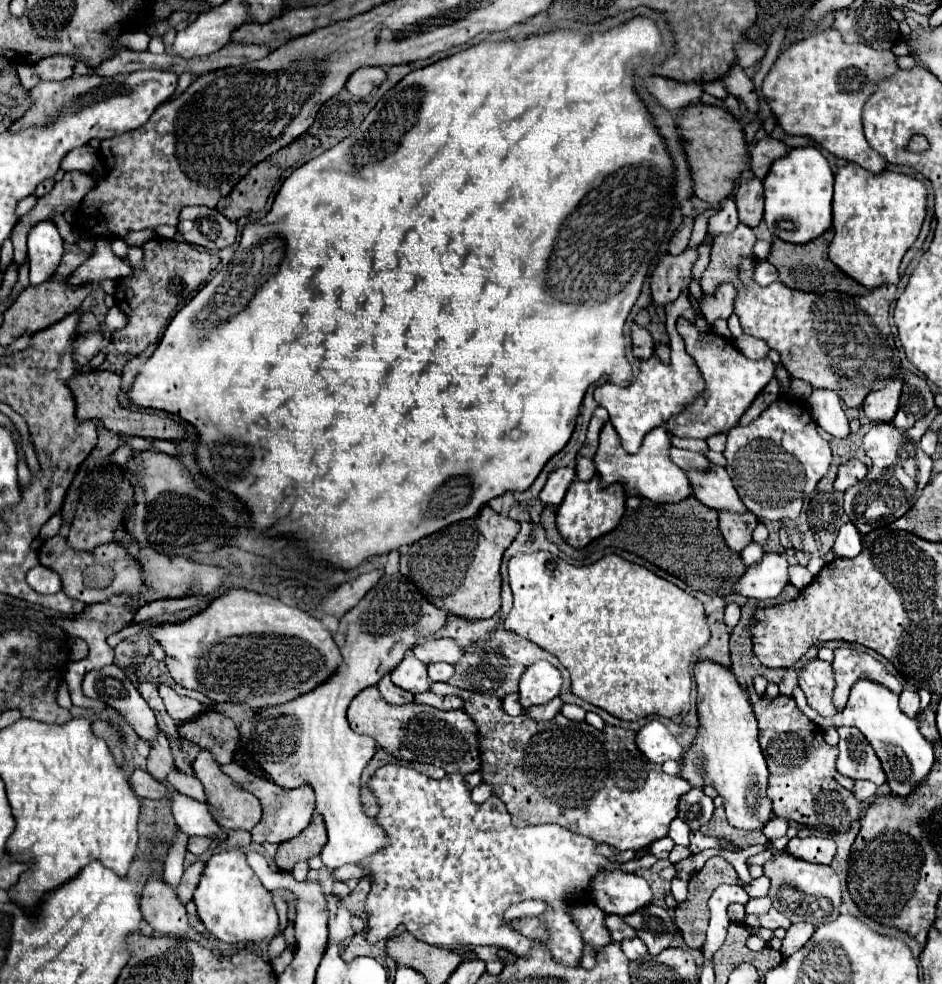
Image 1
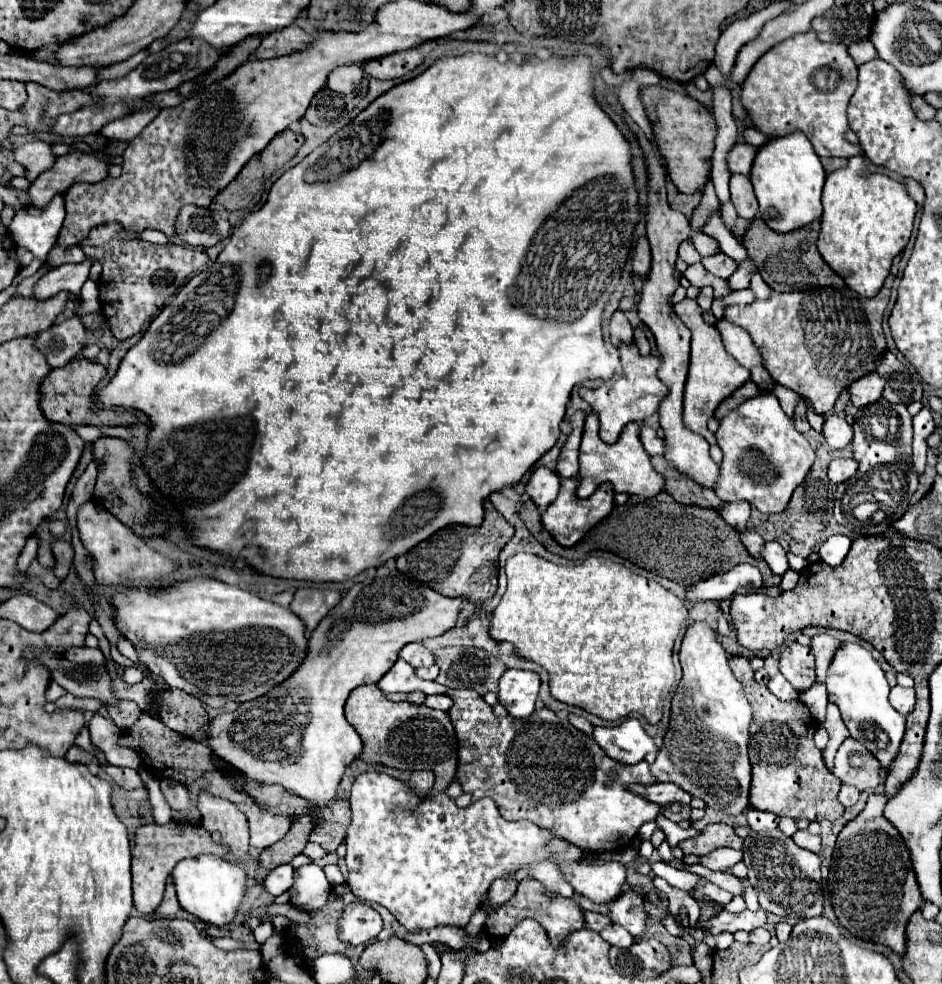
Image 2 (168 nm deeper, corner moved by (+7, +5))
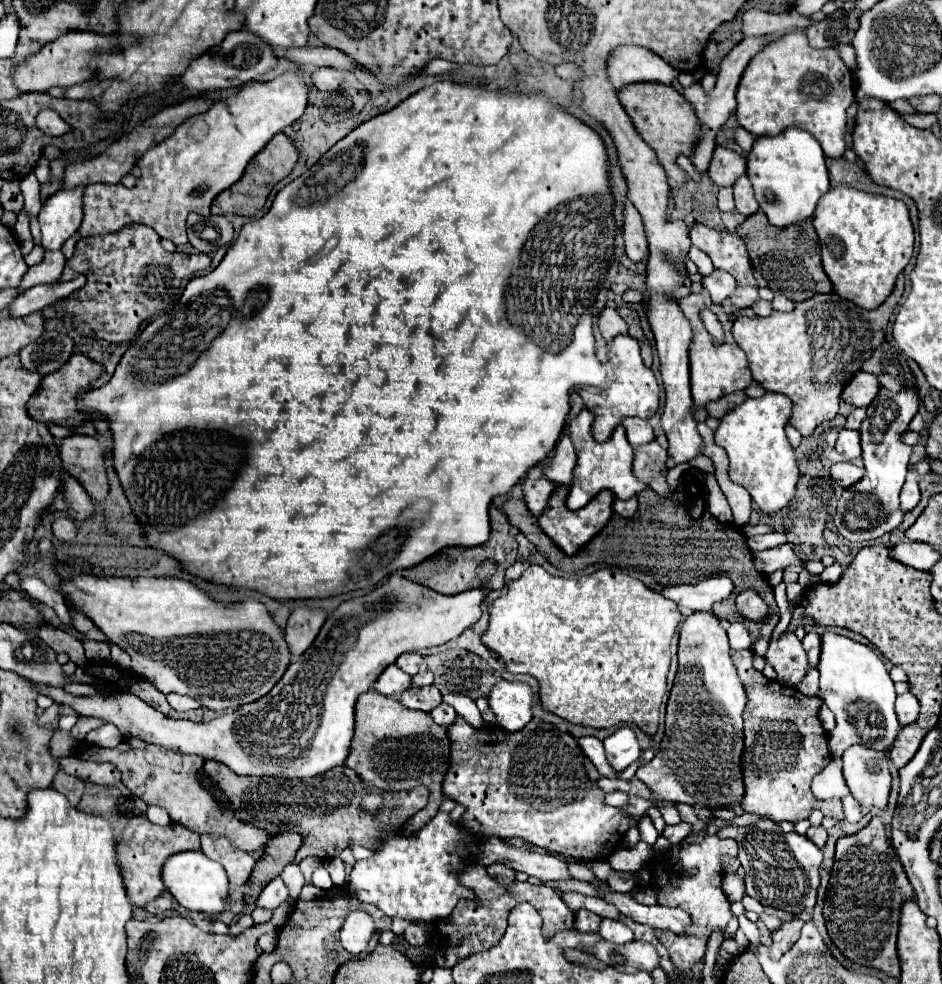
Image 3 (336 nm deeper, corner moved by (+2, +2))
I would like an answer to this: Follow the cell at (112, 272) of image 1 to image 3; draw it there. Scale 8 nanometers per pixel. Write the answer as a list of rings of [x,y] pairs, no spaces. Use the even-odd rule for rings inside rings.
[[[80,274],[68,282],[54,282],[54,284],[40,284],[34,286],[30,290],[26,290],[22,296],[18,296],[18,300],[14,300],[10,304],[10,314],[12,316],[26,316],[32,312],[38,312],[54,302],[64,300],[66,296],[74,294],[76,290],[80,290],[86,284],[86,276]]]

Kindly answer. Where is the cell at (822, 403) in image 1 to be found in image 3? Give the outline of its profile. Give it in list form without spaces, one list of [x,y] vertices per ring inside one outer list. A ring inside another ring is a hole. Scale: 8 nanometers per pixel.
[[[842,428],[838,432],[838,442],[836,442],[836,450],[852,460],[852,458],[858,458],[860,456],[860,432],[858,430],[848,430],[848,428]]]

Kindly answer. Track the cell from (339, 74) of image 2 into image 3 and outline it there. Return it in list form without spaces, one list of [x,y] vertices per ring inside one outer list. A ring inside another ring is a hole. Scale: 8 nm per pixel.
[[[320,68],[312,74],[312,84],[324,92],[340,90],[342,82],[344,82],[344,72],[336,68]]]

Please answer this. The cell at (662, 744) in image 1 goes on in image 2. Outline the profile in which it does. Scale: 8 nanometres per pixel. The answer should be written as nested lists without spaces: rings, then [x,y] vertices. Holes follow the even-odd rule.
[[[625,719],[617,727],[595,727],[593,733],[597,745],[609,753],[615,761],[625,765],[639,763],[647,753],[657,751],[653,739],[645,733],[639,719]]]

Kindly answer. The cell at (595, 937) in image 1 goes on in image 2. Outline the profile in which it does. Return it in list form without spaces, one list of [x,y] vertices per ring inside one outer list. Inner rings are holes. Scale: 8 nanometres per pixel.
[[[525,877],[523,881],[519,881],[519,887],[517,887],[517,893],[503,905],[499,907],[493,907],[489,909],[487,913],[487,919],[485,919],[485,925],[483,929],[493,935],[493,937],[505,937],[511,933],[511,927],[521,921],[521,919],[535,919],[543,925],[543,929],[547,931],[551,943],[557,947],[561,945],[563,937],[569,935],[571,931],[577,931],[581,927],[585,927],[585,919],[583,919],[583,911],[579,909],[579,905],[573,901],[573,899],[565,899],[565,897],[549,897],[547,889],[533,877]]]

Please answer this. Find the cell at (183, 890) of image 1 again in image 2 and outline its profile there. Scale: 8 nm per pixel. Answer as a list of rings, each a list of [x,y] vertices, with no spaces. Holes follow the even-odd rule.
[[[169,883],[167,889],[165,889],[165,897],[163,897],[161,905],[157,907],[157,913],[161,917],[177,917],[175,913],[179,913],[179,911],[181,911],[181,905],[175,897],[175,887],[173,887],[173,883]]]

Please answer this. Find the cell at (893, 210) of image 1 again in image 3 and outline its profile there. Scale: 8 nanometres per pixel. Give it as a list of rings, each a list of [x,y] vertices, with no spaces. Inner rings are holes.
[[[834,186],[822,196],[814,214],[820,236],[822,264],[834,284],[834,292],[862,308],[880,306],[892,292],[898,274],[914,252],[914,226],[904,200],[868,194],[850,186]]]

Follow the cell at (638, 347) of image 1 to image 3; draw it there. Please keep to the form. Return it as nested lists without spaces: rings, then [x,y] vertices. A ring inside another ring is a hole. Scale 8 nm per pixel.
[[[614,308],[602,310],[602,314],[598,318],[598,326],[600,326],[600,332],[606,338],[606,342],[612,342],[620,334],[628,334],[626,320],[622,320],[622,316]]]

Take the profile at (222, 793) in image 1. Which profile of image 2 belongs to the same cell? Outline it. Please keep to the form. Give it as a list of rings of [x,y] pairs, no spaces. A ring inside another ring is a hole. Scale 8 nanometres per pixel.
[[[209,793],[199,795],[197,807],[201,811],[201,827],[209,833],[219,833],[219,843],[225,845],[231,855],[243,859],[249,851],[249,825],[245,815],[231,801]]]

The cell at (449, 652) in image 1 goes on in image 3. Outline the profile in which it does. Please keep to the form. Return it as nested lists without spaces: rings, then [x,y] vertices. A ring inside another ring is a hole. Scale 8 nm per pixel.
[[[408,652],[408,654],[402,654],[402,656],[396,660],[396,664],[398,664],[402,670],[406,670],[408,674],[412,674],[412,676],[414,676],[414,674],[418,674],[418,672],[428,670],[424,656],[420,656],[418,652]]]

